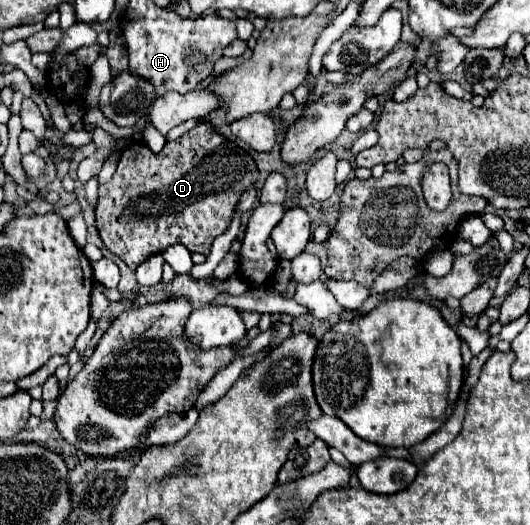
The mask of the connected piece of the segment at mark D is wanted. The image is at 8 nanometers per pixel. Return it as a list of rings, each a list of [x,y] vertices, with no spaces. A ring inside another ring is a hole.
[[[196,126],[178,140],[166,142],[160,154],[154,154],[144,142],[132,142],[122,150],[114,178],[100,186],[100,200],[96,206],[96,226],[104,246],[124,260],[134,272],[146,258],[180,242],[190,252],[210,254],[216,236],[224,234],[242,192],[256,184],[258,168],[250,154],[242,152],[234,142],[222,138],[212,126]]]

